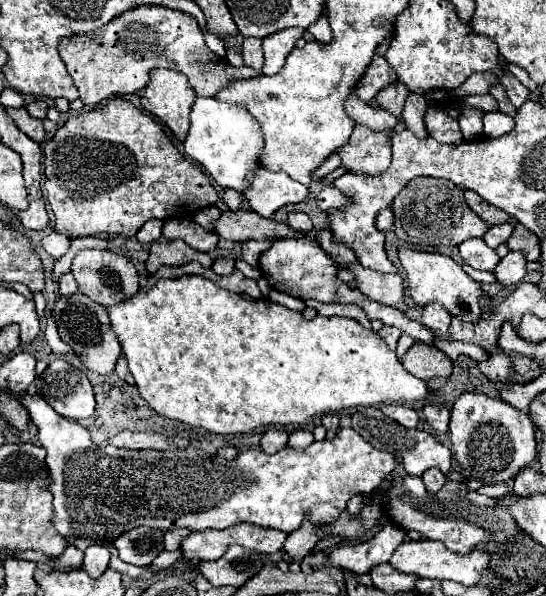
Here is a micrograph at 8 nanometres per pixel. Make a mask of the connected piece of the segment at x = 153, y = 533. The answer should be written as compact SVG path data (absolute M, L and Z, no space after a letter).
M146 526L128 530L114 540L120 560L134 566L148 566L162 550L162 530L150 530Z

